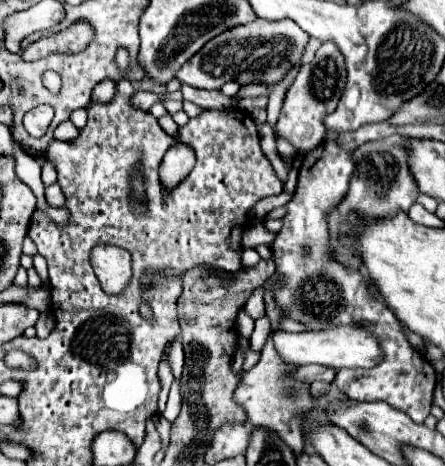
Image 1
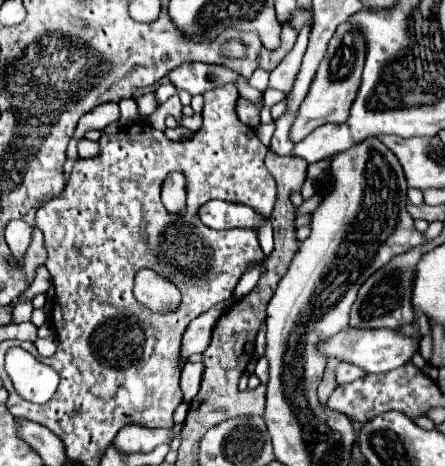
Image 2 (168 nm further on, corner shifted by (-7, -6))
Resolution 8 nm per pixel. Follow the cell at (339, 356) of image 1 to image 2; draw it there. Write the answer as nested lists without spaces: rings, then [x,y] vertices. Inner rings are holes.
[[[346,328],[332,336],[328,342],[320,344],[318,350],[322,350],[328,358],[338,358],[342,362],[356,364],[364,368],[368,374],[382,374],[390,372],[394,368],[404,366],[406,362],[412,360],[412,356],[420,348],[420,338],[404,336],[402,332],[388,330],[388,328],[378,328],[378,330],[358,330],[358,328]]]

